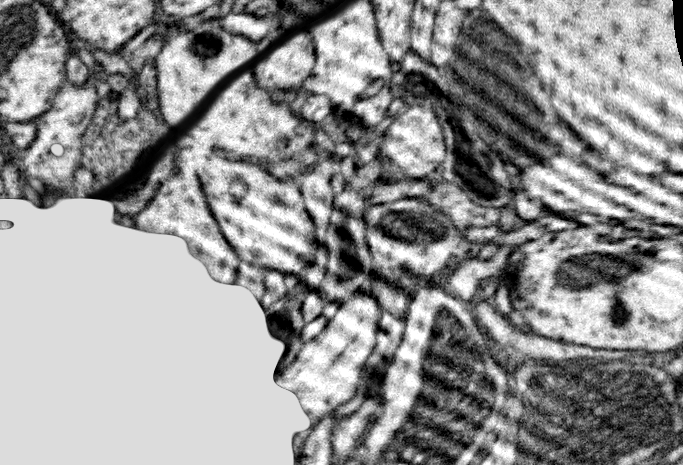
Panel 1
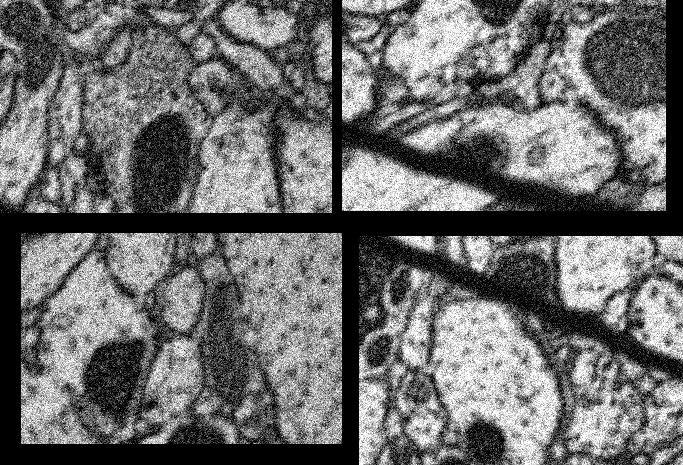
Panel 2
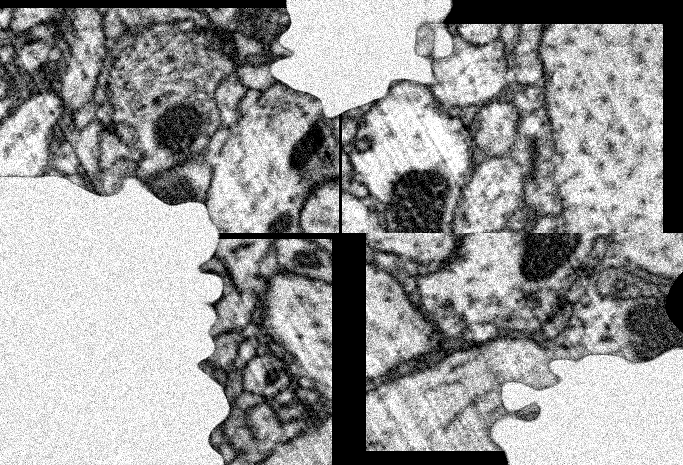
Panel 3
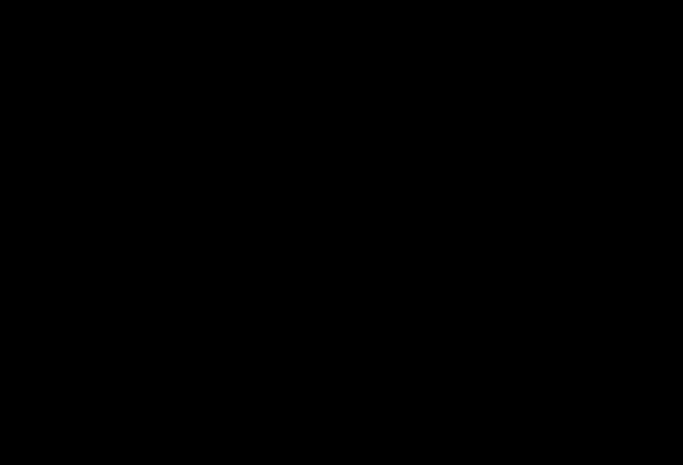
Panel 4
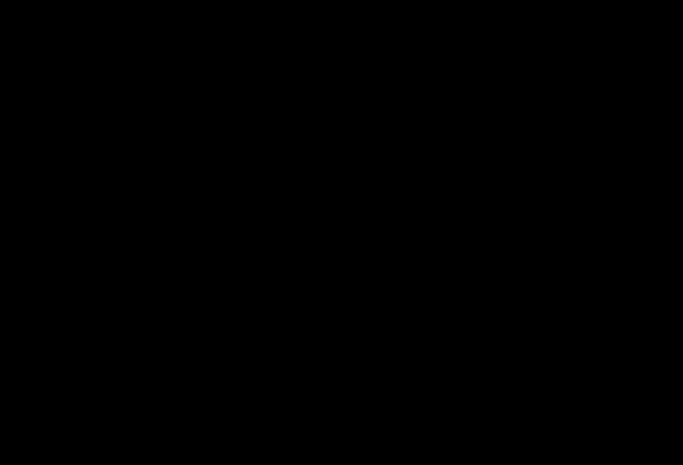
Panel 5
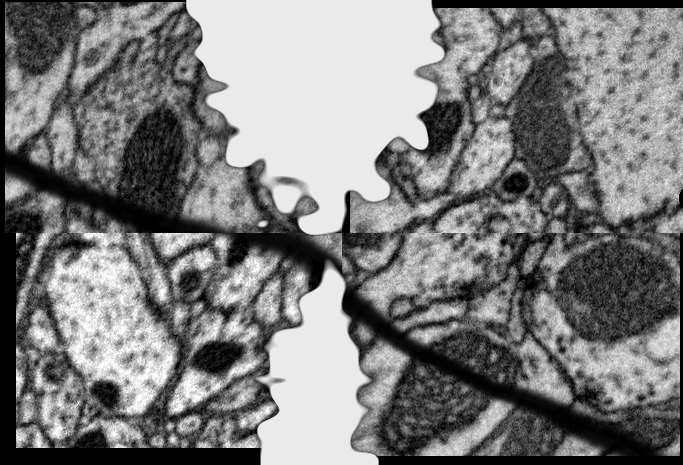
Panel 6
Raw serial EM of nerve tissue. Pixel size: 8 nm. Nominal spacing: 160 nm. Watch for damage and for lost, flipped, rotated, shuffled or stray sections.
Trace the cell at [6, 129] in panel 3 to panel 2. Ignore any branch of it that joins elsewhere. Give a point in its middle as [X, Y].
[19, 19]

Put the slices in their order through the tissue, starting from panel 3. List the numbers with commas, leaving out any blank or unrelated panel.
3, 2, 6, 1

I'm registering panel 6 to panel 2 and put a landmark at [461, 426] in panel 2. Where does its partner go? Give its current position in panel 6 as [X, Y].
[96, 388]

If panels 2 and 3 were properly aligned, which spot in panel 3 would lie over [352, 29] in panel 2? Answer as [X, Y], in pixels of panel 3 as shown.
[381, 257]

